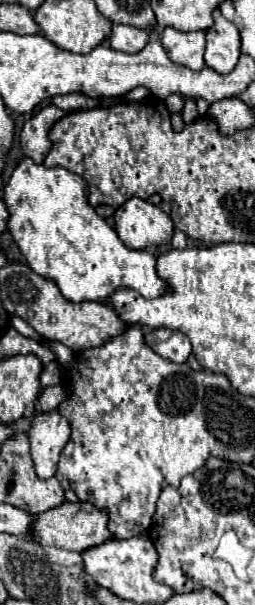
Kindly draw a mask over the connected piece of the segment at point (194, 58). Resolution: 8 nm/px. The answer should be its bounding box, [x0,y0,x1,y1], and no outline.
[161,28,205,70]

